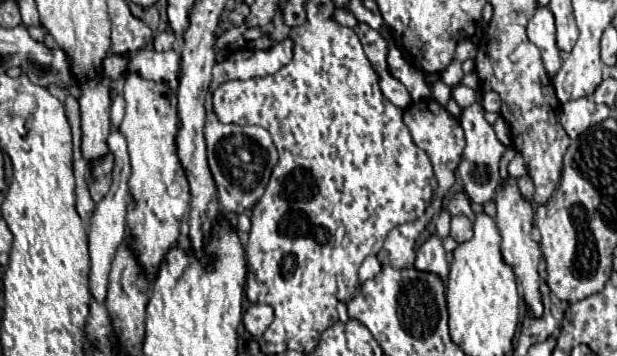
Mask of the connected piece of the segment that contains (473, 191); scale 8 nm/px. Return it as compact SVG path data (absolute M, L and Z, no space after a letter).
M478 100L468 107L468 109L462 111L460 125L464 129L464 135L466 135L466 147L464 147L464 153L462 153L462 163L458 167L458 173L462 177L464 191L468 193L468 197L474 203L484 205L484 203L488 203L488 201L492 201L496 197L496 189L500 185L498 165L500 165L502 155L506 153L506 145L498 141L494 129L484 119L484 111Z

